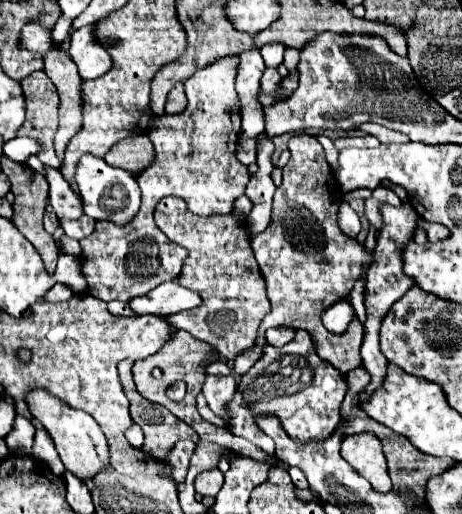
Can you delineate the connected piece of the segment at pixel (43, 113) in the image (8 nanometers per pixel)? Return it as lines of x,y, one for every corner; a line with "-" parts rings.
43,70
33,72
20,82
25,94
27,120
19,128
17,136
29,136
39,140
43,148
39,150
39,160
51,168
61,168
59,158
53,150
53,136
59,130
59,98
54,84

